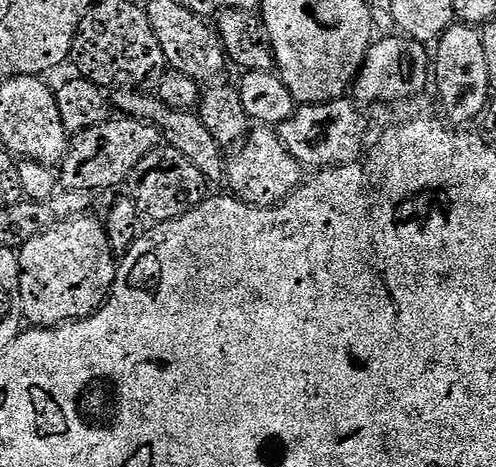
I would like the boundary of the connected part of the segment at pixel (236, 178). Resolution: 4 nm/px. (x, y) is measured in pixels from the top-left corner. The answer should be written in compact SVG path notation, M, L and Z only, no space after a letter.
M256 127L244 137L233 157L226 161L226 181L232 184L231 192L239 195L249 205L271 207L285 201L302 184L302 166L286 151L280 134L272 127Z

